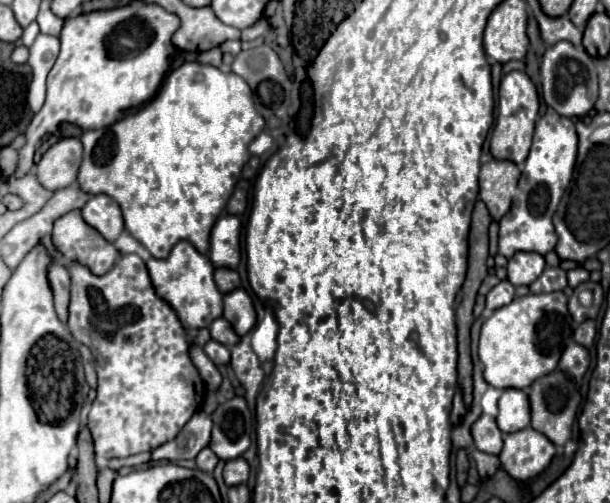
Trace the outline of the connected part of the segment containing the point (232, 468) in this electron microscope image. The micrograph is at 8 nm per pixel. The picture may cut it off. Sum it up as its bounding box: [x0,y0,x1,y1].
[223,457,249,487]

